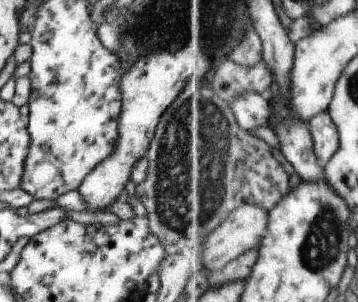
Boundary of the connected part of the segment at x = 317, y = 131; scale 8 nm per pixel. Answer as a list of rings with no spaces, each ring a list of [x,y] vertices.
[[[328,111],[314,117],[313,121],[310,121],[310,125],[316,143],[317,155],[320,162],[327,166],[342,146],[339,126]]]

